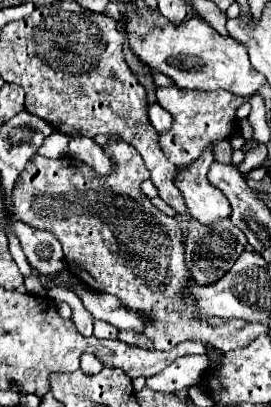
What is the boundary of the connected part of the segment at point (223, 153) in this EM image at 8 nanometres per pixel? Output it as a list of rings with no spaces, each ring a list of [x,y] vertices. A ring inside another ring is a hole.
[[[160,87],[156,89],[156,99],[172,115],[172,127],[168,133],[158,133],[158,137],[162,151],[176,167],[190,165],[206,147],[212,147],[214,161],[226,165],[232,163],[232,147],[228,139],[234,125],[238,123],[236,109],[246,101],[244,97],[236,97],[228,91],[190,91],[178,87]]]

